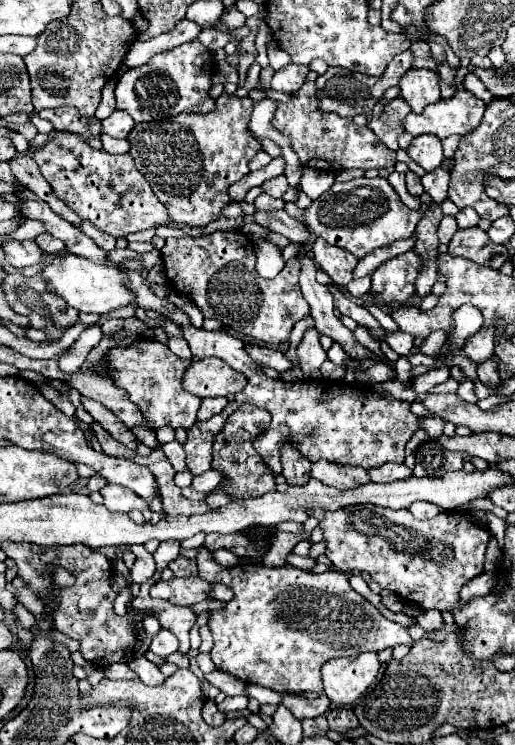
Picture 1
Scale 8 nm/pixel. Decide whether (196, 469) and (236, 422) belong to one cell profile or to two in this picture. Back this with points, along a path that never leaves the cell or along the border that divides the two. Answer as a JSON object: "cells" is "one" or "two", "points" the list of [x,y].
{"cells":"two","points":[[212,468],[212,446],[215,442],[215,437],[218,436],[219,431],[221,431],[221,429],[223,428],[223,425],[225,424],[227,417]]}

